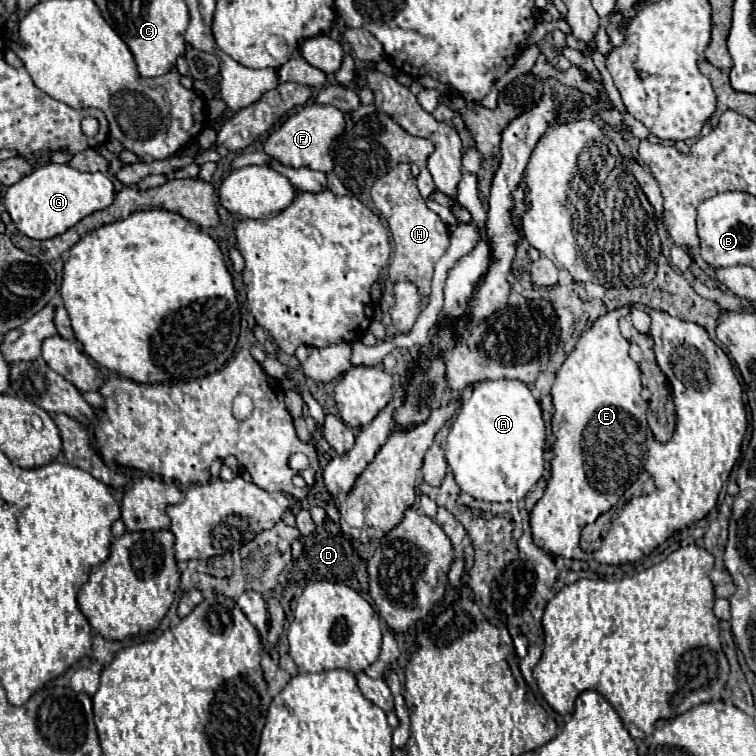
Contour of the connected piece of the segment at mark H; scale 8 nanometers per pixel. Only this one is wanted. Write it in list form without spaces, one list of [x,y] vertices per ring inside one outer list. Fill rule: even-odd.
[[[400,163],[392,171],[388,171],[384,177],[376,179],[376,183],[370,189],[372,201],[380,215],[388,221],[388,229],[394,239],[394,255],[390,261],[388,275],[396,281],[410,281],[418,287],[422,299],[430,295],[430,281],[432,271],[438,259],[446,253],[450,245],[450,231],[448,225],[442,223],[442,219],[430,211],[424,203],[424,199],[418,193],[416,177],[410,173],[410,165]]]

